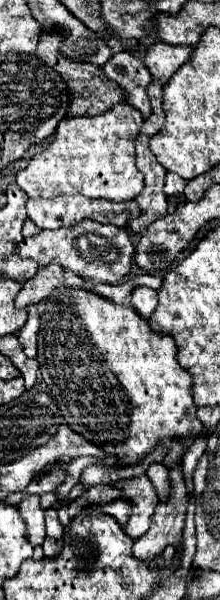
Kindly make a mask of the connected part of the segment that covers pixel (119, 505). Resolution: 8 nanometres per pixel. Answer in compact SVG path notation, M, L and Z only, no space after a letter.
M122 497L104 505L104 513L112 513L112 517L116 517L120 521L120 525L126 525L128 523L128 513L130 511L132 511L130 501L124 501Z

